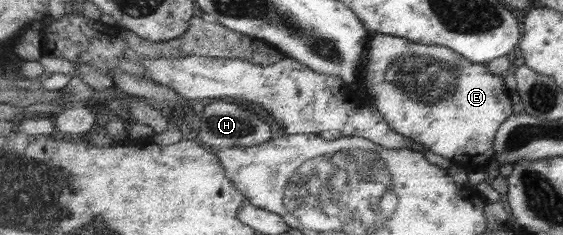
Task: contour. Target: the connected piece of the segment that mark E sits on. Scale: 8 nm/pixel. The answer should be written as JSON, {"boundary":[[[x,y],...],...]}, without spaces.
{"boundary":[[[374,34],[370,43],[367,45],[367,57],[366,59],[363,58],[363,72],[361,78],[363,78],[363,85],[365,85],[367,91],[365,98],[368,98],[373,102],[375,107],[385,116],[389,125],[397,133],[413,139],[416,143],[428,147],[431,152],[441,155],[450,160],[451,163],[463,167],[471,165],[471,163],[484,166],[488,161],[492,160],[494,155],[494,141],[497,132],[505,121],[514,114],[513,100],[511,100],[510,93],[505,89],[505,81],[503,81],[503,77],[491,73],[487,64],[469,61],[460,53],[457,53],[453,49],[449,49],[445,45],[423,45],[422,42],[411,41],[404,37],[395,37],[389,34]]]}

